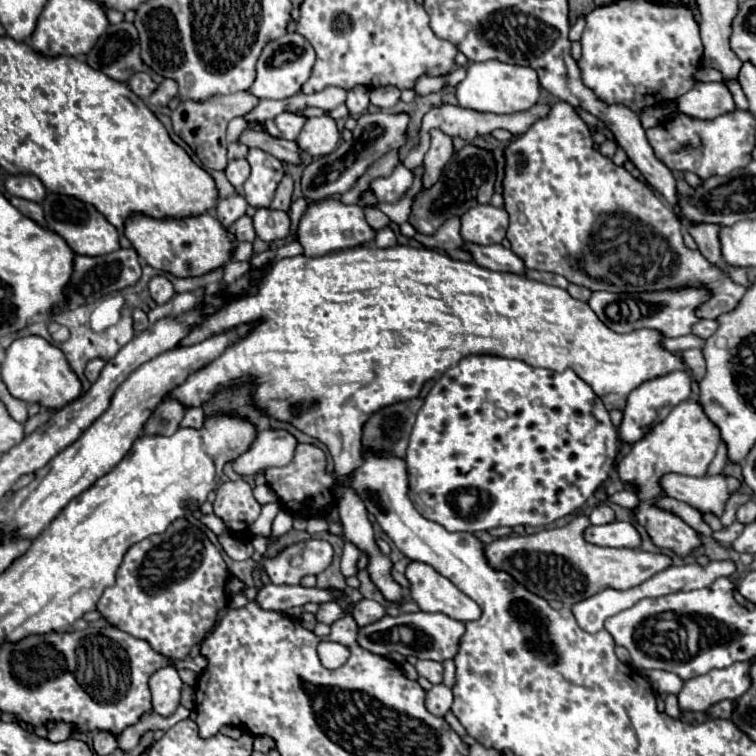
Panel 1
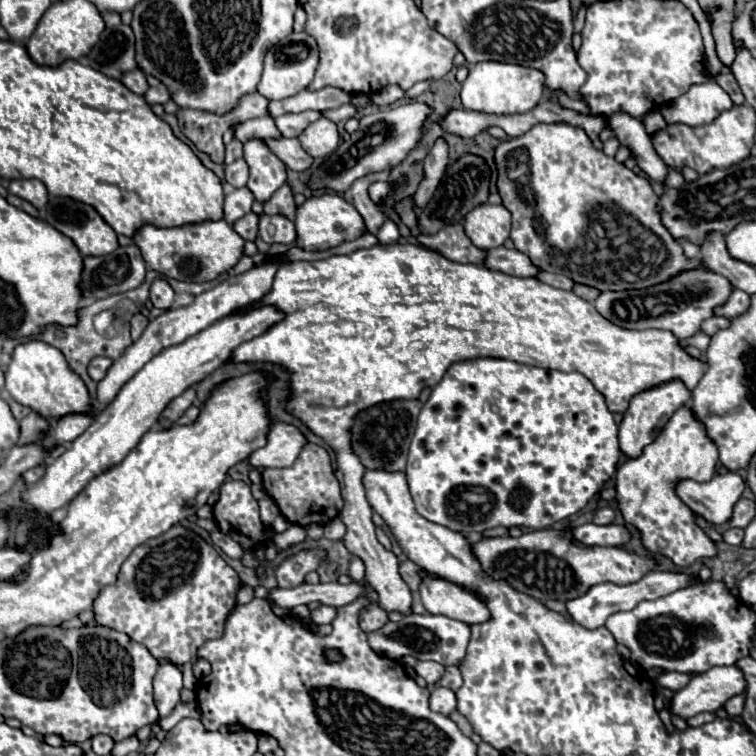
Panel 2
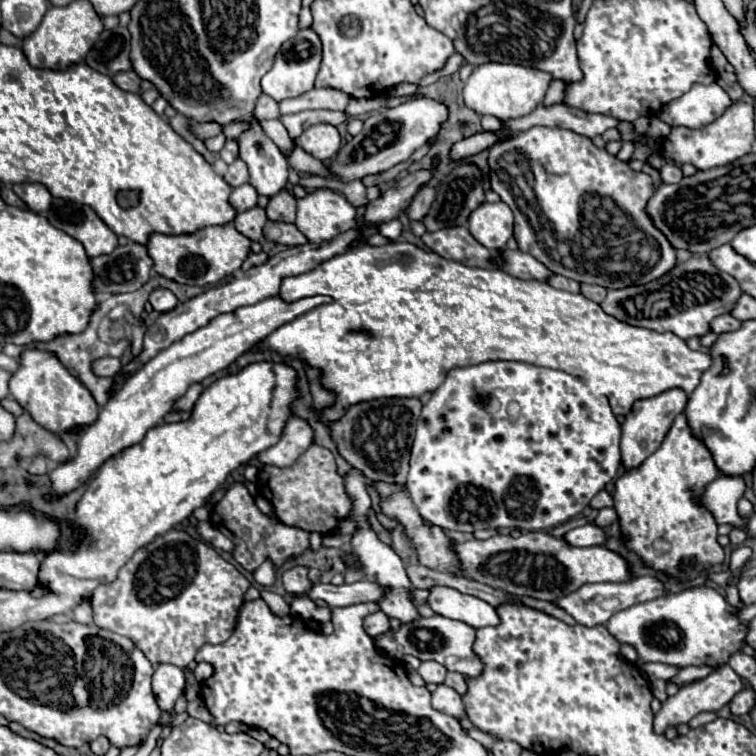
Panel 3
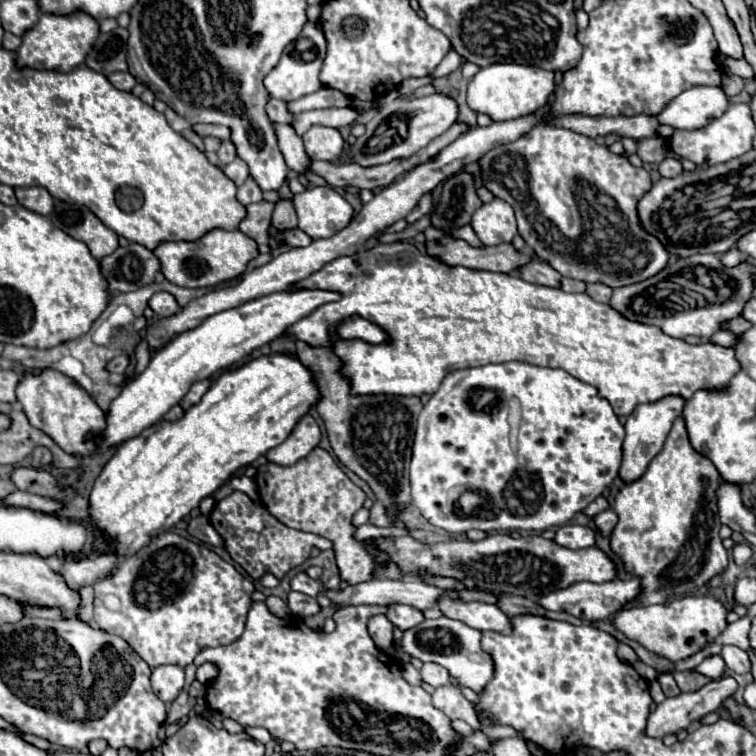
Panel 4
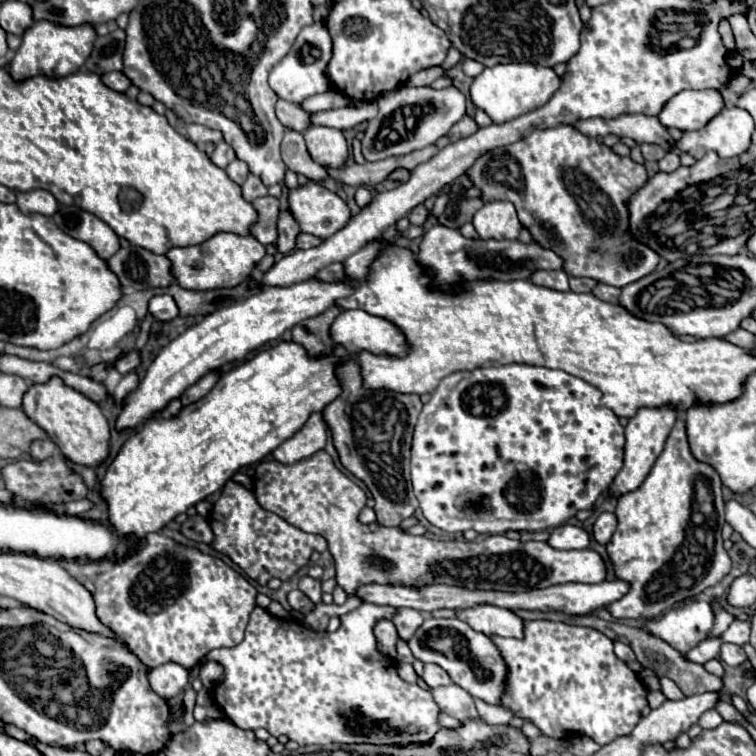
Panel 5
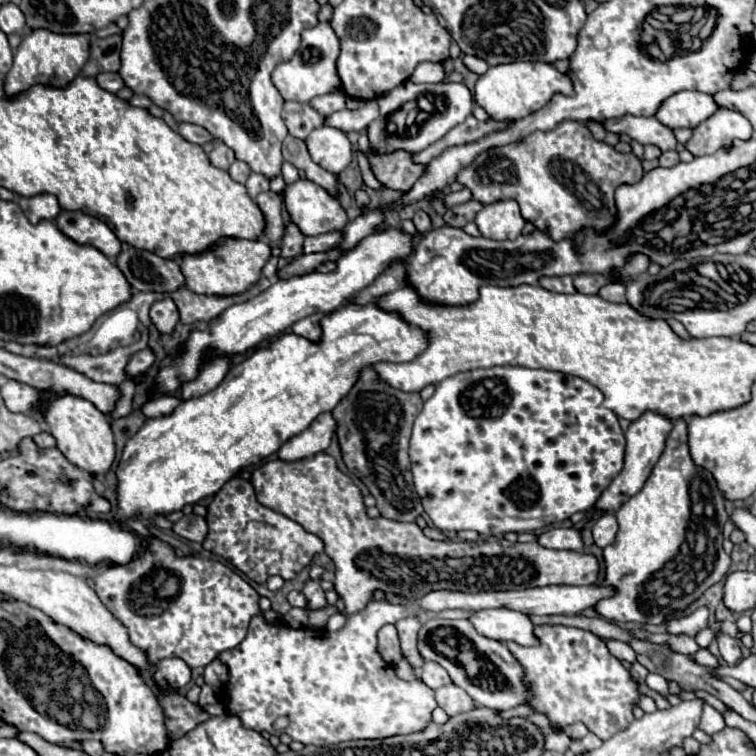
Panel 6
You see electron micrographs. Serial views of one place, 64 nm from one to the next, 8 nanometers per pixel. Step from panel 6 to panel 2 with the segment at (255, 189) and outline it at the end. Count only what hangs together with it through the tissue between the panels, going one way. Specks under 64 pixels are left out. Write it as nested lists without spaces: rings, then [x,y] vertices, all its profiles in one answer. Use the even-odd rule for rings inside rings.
[[[236,188],[230,194],[226,194],[224,198],[224,220],[228,224],[236,222],[238,218],[242,218],[244,214],[250,212],[254,198],[250,196],[248,188]]]

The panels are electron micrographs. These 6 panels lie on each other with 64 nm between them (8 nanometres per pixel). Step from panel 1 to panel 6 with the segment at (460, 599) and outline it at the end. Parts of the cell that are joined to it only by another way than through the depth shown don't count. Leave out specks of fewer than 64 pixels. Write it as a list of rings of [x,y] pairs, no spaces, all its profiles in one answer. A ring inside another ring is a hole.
[[[508,608],[480,610],[470,616],[478,634],[492,640],[514,640],[522,646],[534,644],[534,624],[522,612],[510,612]]]

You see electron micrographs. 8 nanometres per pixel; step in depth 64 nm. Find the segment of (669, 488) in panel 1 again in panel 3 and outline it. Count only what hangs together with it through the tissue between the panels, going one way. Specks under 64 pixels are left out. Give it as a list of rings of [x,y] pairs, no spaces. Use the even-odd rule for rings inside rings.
[[[720,474],[714,482],[710,482],[700,496],[694,498],[696,504],[704,506],[716,520],[716,524],[732,524],[736,528],[746,530],[748,520],[742,518],[736,510],[738,500],[744,494],[742,476],[726,476]]]

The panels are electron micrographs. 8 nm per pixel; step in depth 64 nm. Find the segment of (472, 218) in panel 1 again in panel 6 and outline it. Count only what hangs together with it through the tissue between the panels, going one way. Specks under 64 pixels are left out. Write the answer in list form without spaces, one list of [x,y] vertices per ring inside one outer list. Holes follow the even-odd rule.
[[[500,200],[484,206],[476,214],[474,222],[480,234],[492,240],[516,240],[526,224],[514,200]]]

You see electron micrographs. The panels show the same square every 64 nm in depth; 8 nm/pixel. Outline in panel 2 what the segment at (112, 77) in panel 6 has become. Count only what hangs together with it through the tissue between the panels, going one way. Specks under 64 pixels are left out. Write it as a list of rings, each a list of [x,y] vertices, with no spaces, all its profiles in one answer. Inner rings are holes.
[[[134,70],[134,72],[128,72],[126,76],[122,76],[122,84],[126,88],[130,88],[134,94],[140,94],[140,96],[150,88],[146,74],[142,70]]]

